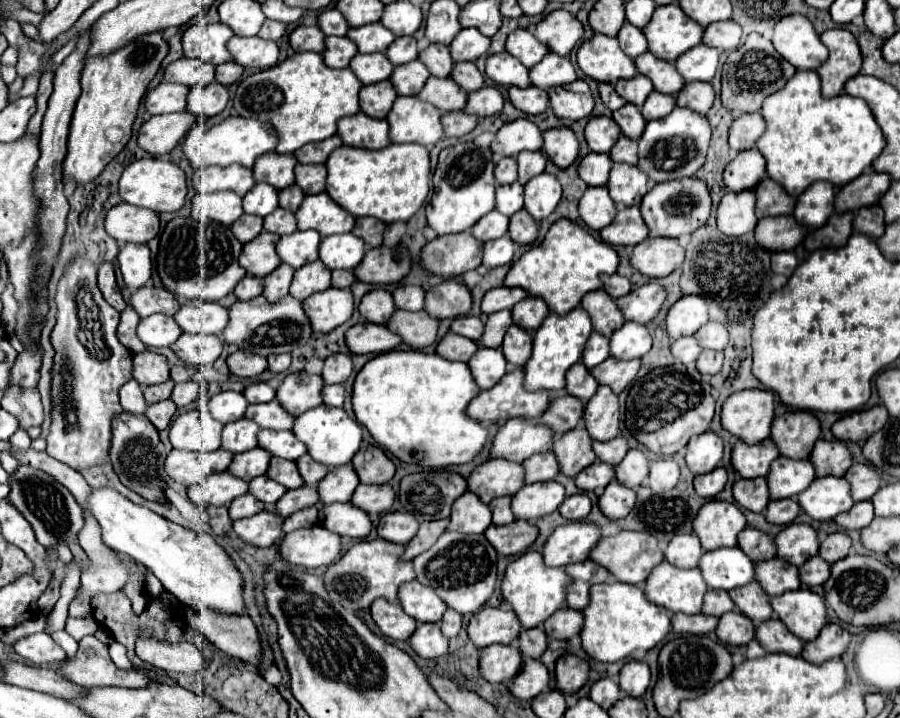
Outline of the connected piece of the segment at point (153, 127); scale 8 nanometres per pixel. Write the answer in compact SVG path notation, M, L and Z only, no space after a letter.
M192 112L158 114L146 120L138 130L138 146L152 156L168 154L194 126L196 116Z

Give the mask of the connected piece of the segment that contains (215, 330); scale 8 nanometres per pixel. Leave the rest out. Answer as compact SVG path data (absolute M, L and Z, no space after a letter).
M190 300L180 306L174 320L188 334L220 334L228 324L228 310L218 302Z

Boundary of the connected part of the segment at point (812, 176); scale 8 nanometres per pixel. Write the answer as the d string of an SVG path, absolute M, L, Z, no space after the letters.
M796 72L782 90L770 94L764 100L760 114L766 120L766 130L756 140L756 148L766 158L768 176L780 182L780 186L784 186L784 190L788 190L788 194L792 194L794 198L800 196L816 180L826 180L834 186L848 184L852 178L858 178L864 168L868 168L884 150L884 136L880 132L880 126L872 118L868 104L848 94L822 98L820 78L816 72Z

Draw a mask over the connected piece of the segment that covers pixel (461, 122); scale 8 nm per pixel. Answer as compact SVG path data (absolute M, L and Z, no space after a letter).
M446 112L440 122L444 122L444 134L448 138L460 138L464 134L468 134L470 130L474 130L474 126L478 124L478 116L472 114L464 114L464 112Z

